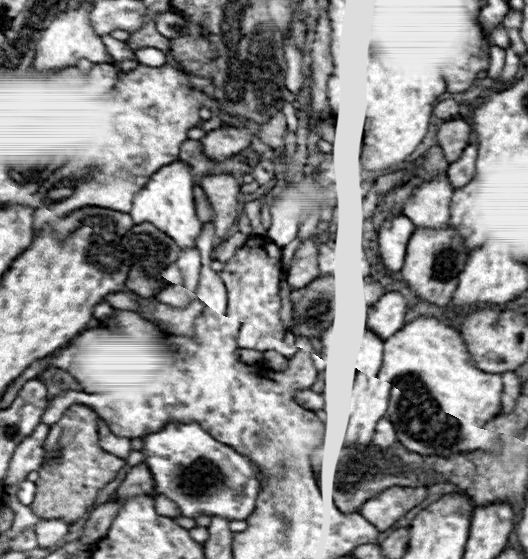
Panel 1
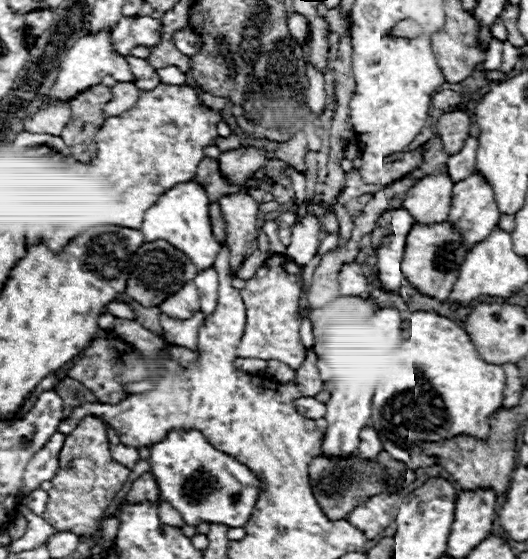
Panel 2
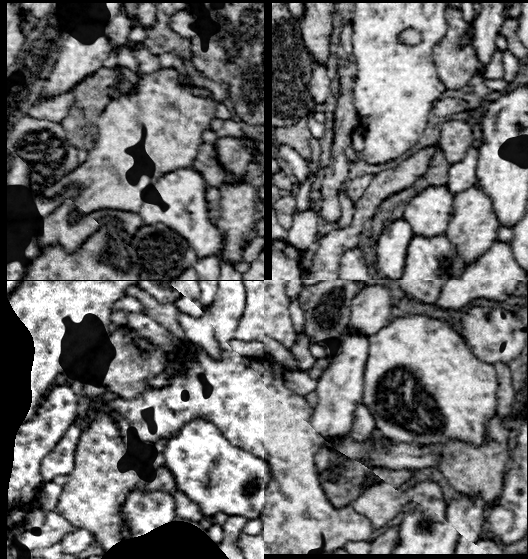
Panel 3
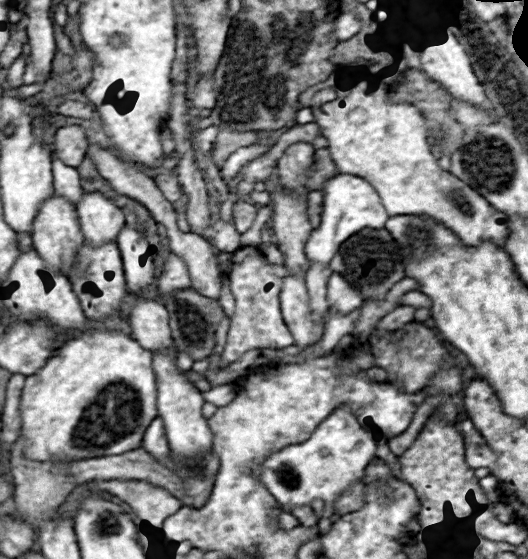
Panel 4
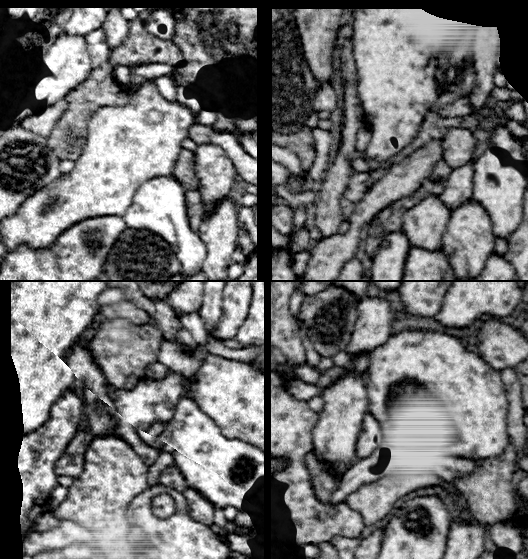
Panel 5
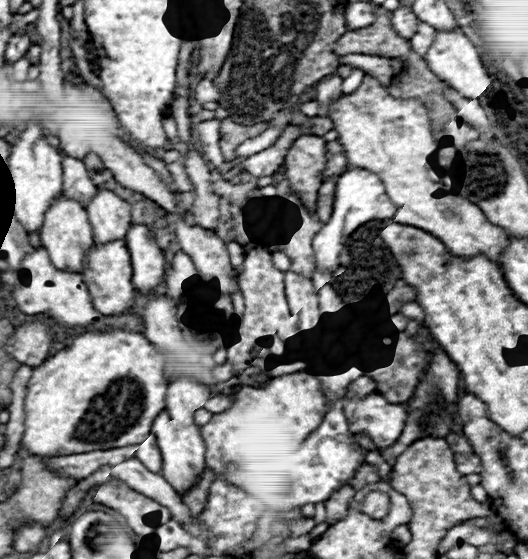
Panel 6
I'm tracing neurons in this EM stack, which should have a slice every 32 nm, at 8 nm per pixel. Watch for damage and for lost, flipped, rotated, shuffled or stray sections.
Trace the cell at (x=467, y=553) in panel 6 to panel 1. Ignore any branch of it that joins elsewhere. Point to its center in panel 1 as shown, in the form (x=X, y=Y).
(x=48, y=531)

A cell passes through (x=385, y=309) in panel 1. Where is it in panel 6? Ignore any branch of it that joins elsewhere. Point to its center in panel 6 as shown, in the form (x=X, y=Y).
(x=161, y=329)

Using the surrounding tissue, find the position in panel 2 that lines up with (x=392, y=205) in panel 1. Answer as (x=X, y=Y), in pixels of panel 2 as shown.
(x=391, y=196)

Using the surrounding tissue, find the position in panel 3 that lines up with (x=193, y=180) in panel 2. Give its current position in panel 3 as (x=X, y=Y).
(x=192, y=164)

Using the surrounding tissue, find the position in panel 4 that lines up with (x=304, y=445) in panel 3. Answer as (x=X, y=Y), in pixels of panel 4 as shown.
(x=229, y=445)

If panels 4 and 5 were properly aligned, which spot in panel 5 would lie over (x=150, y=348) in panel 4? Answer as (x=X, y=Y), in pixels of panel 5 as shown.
(x=375, y=343)

